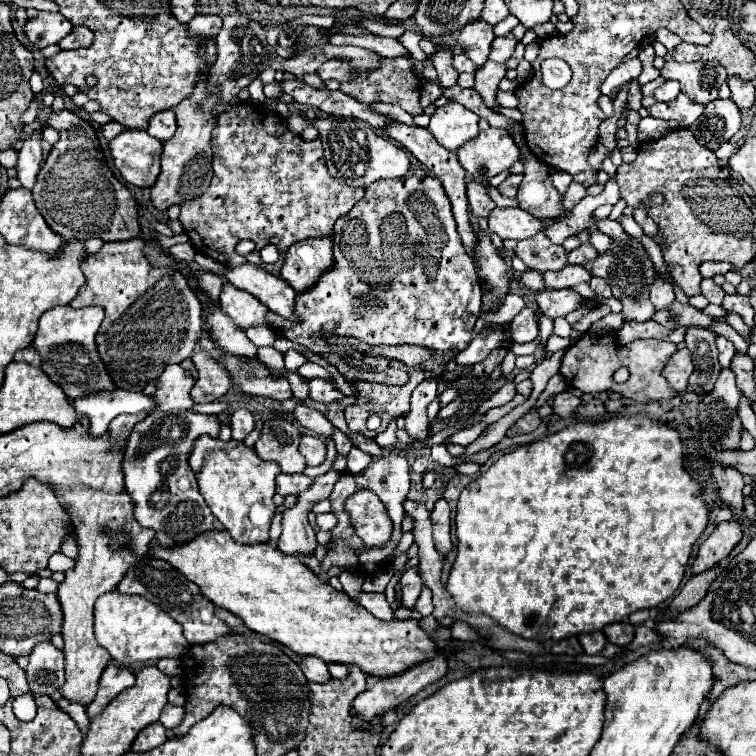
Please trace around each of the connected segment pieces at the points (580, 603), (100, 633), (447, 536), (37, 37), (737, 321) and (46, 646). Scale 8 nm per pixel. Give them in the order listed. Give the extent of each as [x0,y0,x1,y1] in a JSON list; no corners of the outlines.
[[447,414,709,642],[95,590,189,664],[431,498,453,556],[23,12,71,48],[725,312,749,338],[25,642,65,696]]

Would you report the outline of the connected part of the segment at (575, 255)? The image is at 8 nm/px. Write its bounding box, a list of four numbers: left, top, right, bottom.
[569,244,597,264]

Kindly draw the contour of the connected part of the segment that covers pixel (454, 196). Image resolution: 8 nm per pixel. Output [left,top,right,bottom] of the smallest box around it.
[385,122,475,256]

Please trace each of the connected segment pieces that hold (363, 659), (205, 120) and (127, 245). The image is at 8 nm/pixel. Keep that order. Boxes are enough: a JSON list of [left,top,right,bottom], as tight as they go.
[[147,530,437,676],[151,74,215,210],[71,240,203,380]]

